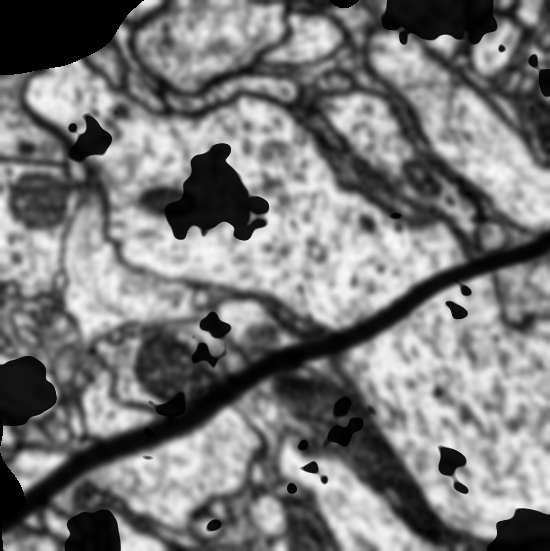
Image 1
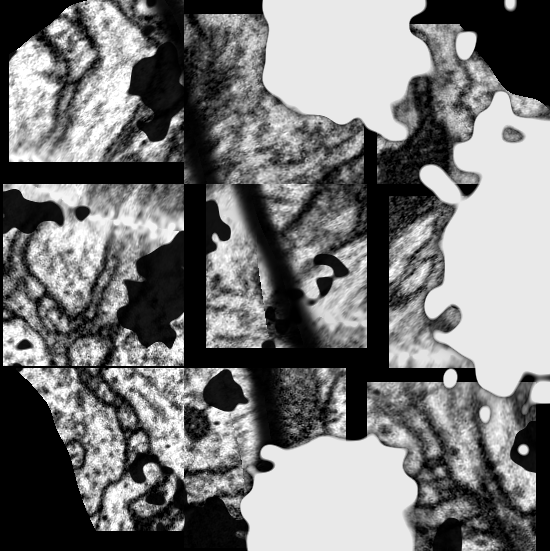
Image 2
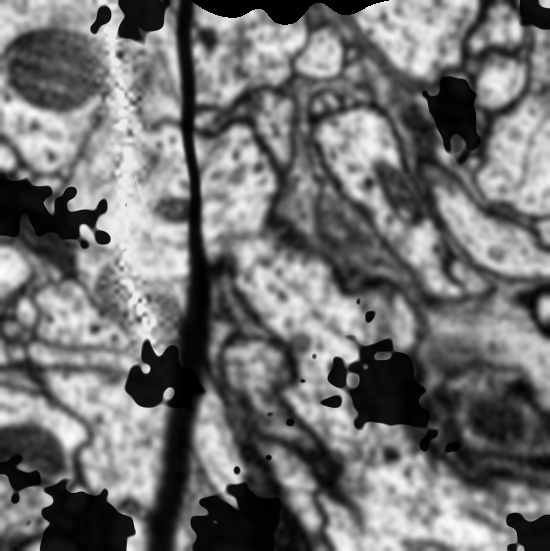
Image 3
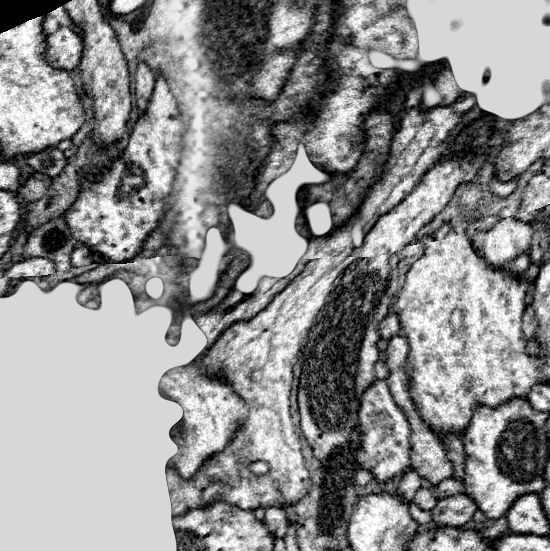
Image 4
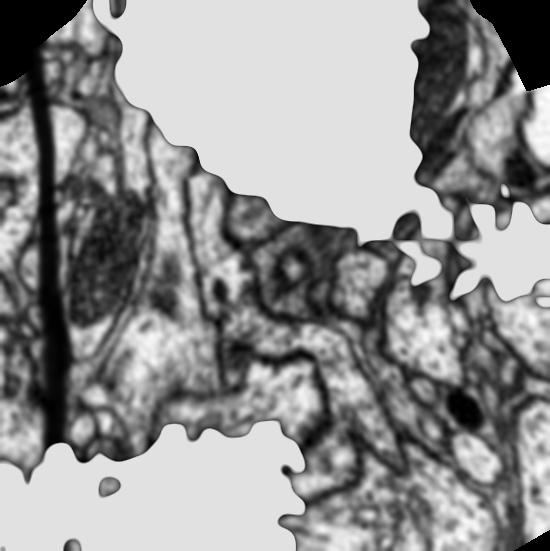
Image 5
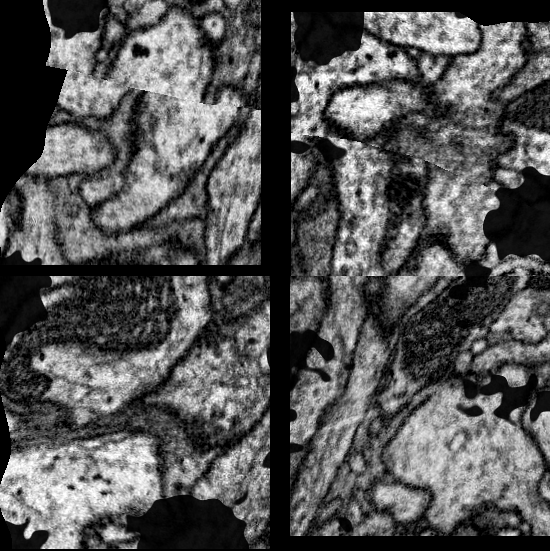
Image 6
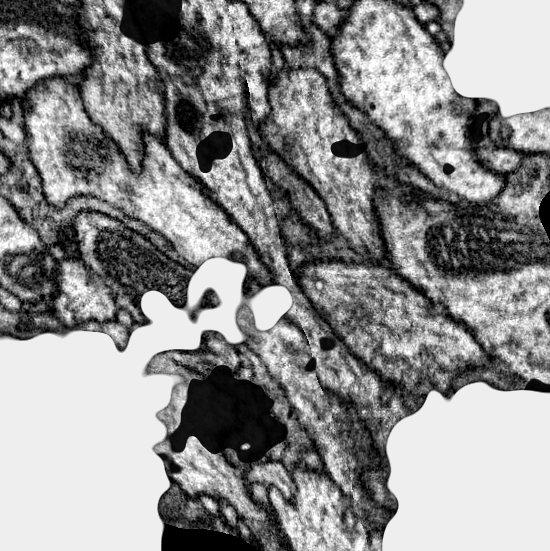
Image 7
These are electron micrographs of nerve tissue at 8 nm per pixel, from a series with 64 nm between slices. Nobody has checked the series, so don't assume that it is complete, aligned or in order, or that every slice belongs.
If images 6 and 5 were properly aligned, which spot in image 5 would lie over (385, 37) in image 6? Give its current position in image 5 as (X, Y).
(338, 495)

